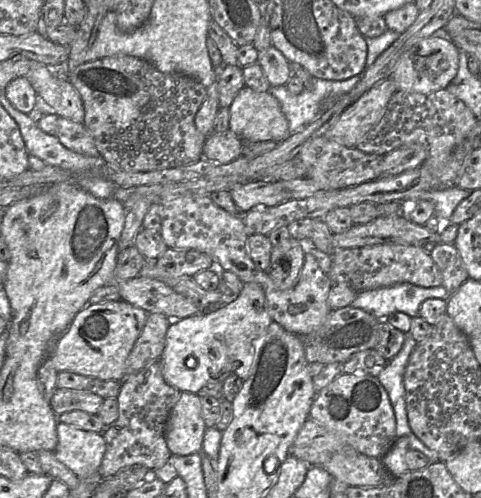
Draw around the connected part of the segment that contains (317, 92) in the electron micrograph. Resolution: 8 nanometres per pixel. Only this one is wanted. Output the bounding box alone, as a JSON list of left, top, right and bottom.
[268,72,363,134]

